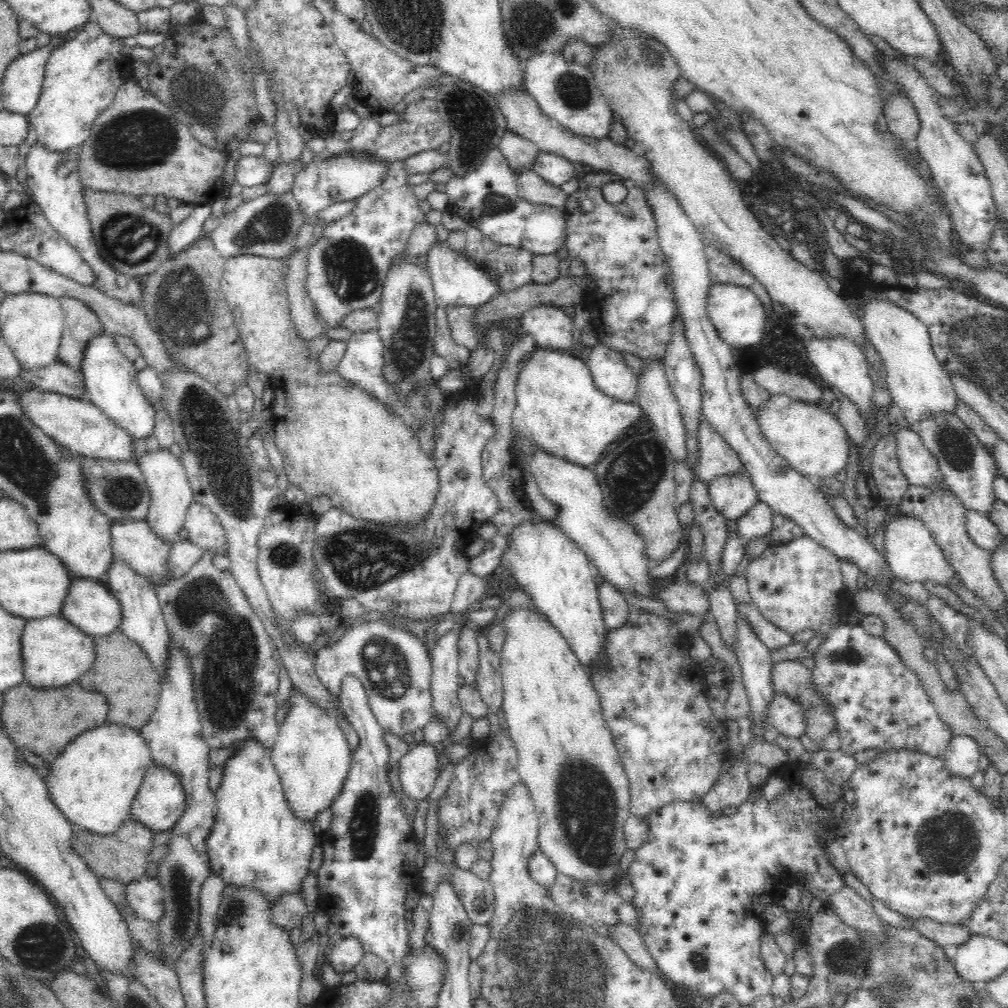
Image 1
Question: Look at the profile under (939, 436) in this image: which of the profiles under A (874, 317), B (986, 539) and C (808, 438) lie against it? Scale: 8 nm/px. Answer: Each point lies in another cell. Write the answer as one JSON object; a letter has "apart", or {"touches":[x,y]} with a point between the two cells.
{"A":{"touches":[933,417]},"B":{"touches":[978,512]},"C":"apart"}

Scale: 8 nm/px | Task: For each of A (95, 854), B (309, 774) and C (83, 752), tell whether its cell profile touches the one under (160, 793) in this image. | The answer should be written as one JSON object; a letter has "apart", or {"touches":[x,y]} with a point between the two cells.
{"A":{"touches":[143,823]},"B":"apart","C":{"touches":[137,789]}}

